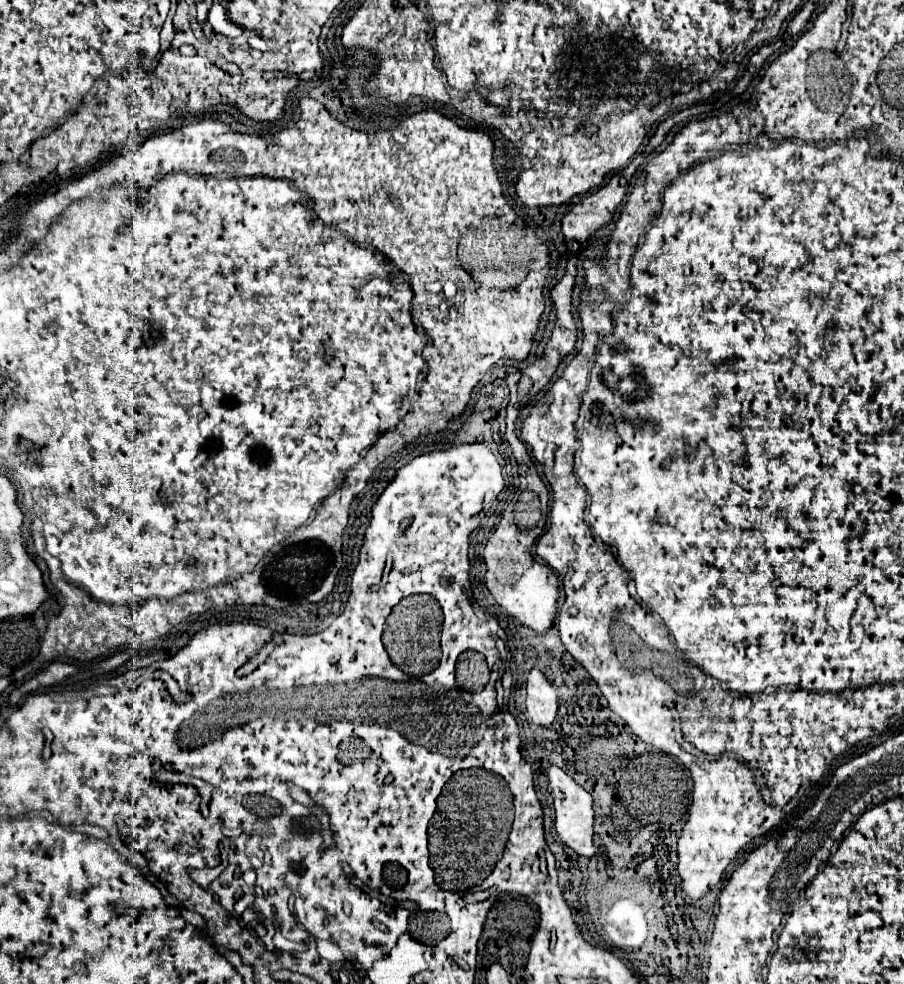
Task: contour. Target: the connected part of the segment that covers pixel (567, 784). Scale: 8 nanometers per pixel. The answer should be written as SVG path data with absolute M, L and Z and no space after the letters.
M550 766L548 770L548 780L550 780L550 790L556 792L554 798L554 808L556 808L556 830L560 834L560 838L564 840L566 846L570 846L572 850L576 850L580 856L594 856L594 844L592 844L592 836L594 836L594 802L592 796L580 786L576 784L564 770Z

